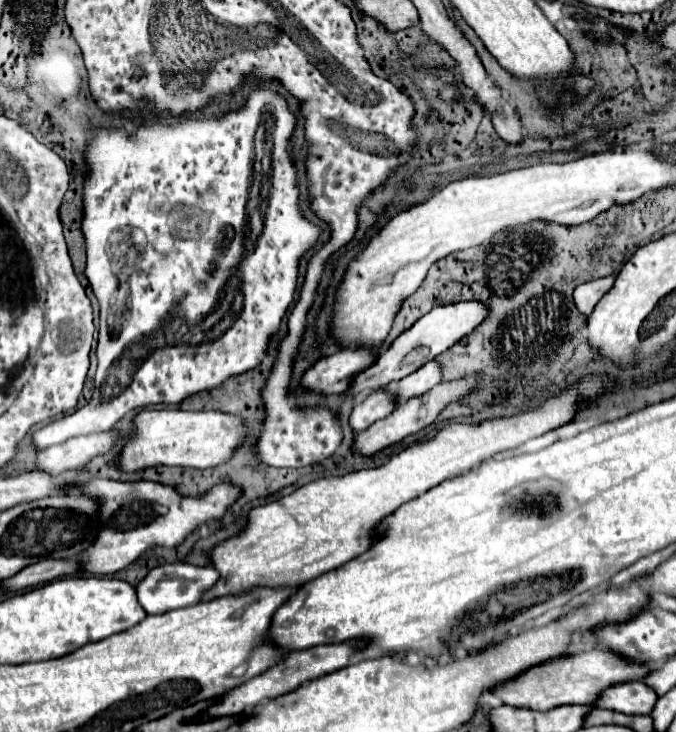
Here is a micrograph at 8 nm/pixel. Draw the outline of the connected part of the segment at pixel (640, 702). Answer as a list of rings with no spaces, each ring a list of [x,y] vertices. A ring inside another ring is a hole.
[[[626,681],[604,689],[594,705],[626,715],[650,715],[656,701],[656,693],[642,681]]]

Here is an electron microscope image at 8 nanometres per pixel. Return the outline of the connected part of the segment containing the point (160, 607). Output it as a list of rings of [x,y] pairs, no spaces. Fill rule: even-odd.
[[[164,563],[148,571],[148,575],[136,585],[138,601],[148,615],[166,613],[172,609],[182,609],[200,601],[202,591],[210,589],[218,581],[218,571],[212,567],[196,567],[190,563]]]

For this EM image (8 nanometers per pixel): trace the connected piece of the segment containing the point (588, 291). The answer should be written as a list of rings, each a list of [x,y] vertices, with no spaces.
[[[614,275],[578,285],[578,289],[574,291],[574,303],[578,305],[578,311],[584,315],[590,315],[596,303],[612,289],[612,285],[614,285]]]

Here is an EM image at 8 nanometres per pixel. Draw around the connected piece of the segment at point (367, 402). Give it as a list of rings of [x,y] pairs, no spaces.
[[[378,389],[370,393],[362,403],[356,403],[350,413],[352,431],[364,431],[378,419],[388,417],[394,411],[394,399],[386,389]]]

